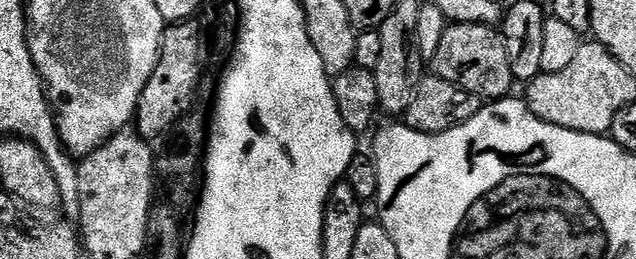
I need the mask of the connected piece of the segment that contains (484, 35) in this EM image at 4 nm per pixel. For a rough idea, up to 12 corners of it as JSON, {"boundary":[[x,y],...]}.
{"boundary":[[449,24],[435,76],[489,102],[514,86],[501,34]]}

